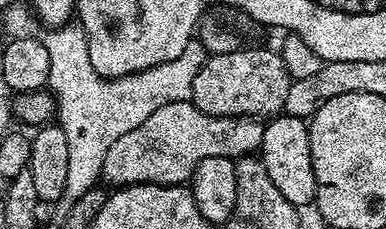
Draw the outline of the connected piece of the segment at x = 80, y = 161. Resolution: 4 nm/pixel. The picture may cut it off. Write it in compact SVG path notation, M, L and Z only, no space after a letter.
M68 22L48 27L46 31L41 39L49 54L47 88L55 97L57 123L69 141L69 170L63 196L57 202L58 211L64 213L77 198L100 183L105 154L109 154L109 146L113 146L121 134L137 130L137 126L141 126L149 114L161 110L161 106L191 99L193 78L197 78L197 70L201 70L209 53L198 39L192 38L180 47L177 58L169 62L128 76L108 78L99 76L97 70L93 70L93 62L89 62L89 42L82 24Z

